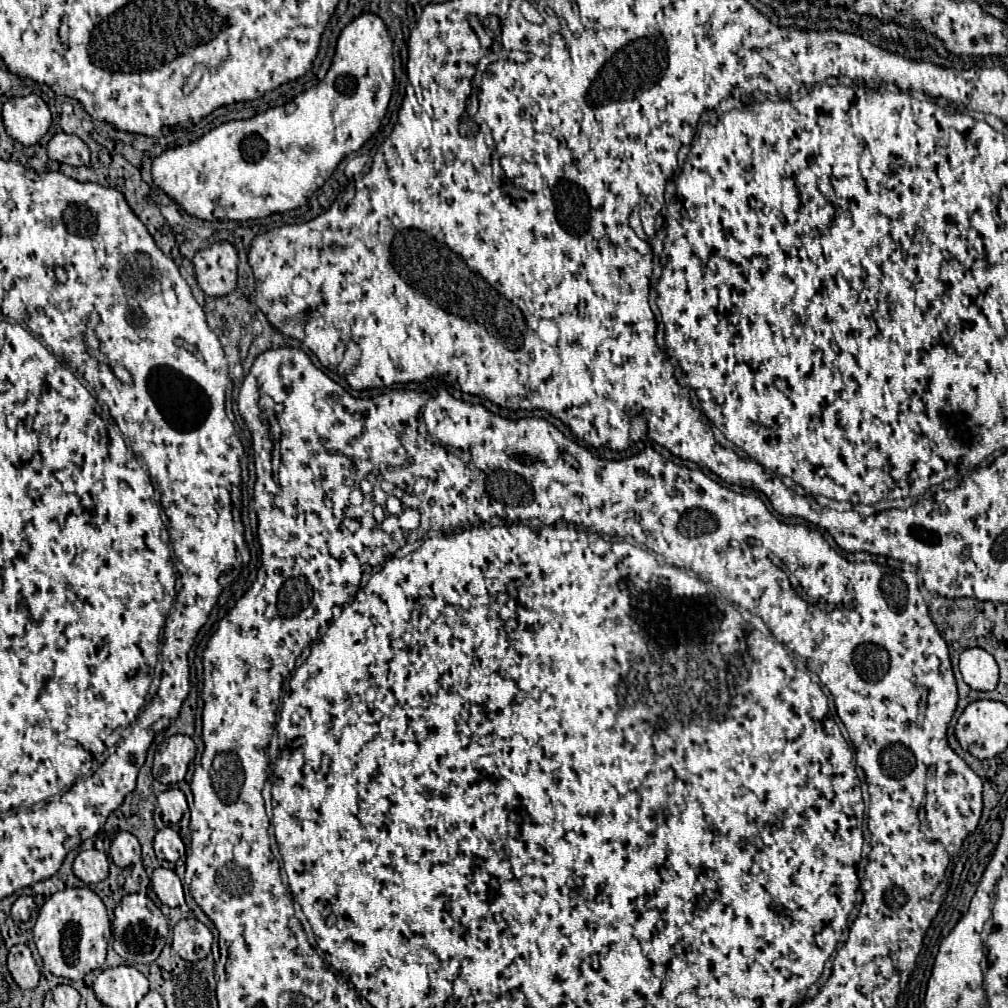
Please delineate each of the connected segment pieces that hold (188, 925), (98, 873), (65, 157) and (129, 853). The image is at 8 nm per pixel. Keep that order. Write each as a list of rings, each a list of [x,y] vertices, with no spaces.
[[[182,919],[172,935],[174,951],[186,961],[200,961],[210,953],[212,933],[198,919]]]
[[[88,849],[76,855],[74,875],[84,883],[98,883],[108,877],[108,855],[98,849]]]
[[[56,133],[48,143],[48,157],[58,163],[82,167],[90,161],[90,149],[78,135]]]
[[[128,831],[118,833],[116,839],[112,841],[110,857],[118,867],[128,867],[128,865],[136,863],[140,859],[140,843],[138,843],[138,839]]]

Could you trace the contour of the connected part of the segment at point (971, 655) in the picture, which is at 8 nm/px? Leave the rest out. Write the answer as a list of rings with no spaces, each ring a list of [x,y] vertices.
[[[972,647],[960,655],[962,679],[976,691],[992,691],[998,683],[998,663],[996,659],[980,649]]]

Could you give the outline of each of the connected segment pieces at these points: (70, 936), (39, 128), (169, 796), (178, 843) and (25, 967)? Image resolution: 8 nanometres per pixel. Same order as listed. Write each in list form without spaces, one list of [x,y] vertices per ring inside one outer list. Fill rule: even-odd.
[[[70,887],[54,893],[38,911],[34,925],[34,943],[50,973],[78,981],[88,971],[98,969],[106,959],[106,947],[112,939],[110,919],[102,899],[88,887]]]
[[[38,95],[8,99],[2,109],[2,119],[8,135],[22,145],[34,145],[46,135],[52,123],[50,109]]]
[[[170,787],[158,795],[158,805],[162,811],[162,821],[166,825],[176,825],[188,813],[188,803],[178,787]]]
[[[170,827],[159,830],[156,833],[153,848],[159,859],[166,860],[170,863],[176,862],[180,858],[179,852],[186,852],[185,844],[179,833]]]
[[[14,945],[8,953],[8,971],[22,989],[34,989],[40,981],[38,965],[26,945]]]

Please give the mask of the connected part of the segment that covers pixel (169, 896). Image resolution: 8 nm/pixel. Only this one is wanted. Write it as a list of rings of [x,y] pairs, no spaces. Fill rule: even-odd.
[[[156,869],[152,873],[152,889],[158,895],[158,899],[170,908],[182,907],[182,912],[187,915],[189,908],[185,901],[182,883],[178,875],[172,869]]]

